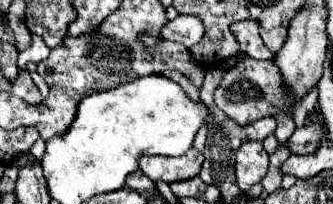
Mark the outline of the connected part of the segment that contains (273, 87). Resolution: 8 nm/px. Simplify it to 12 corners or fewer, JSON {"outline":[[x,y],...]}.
{"outline":[[244,58],[216,88],[238,124],[276,118],[278,142],[296,130],[280,68]]}

